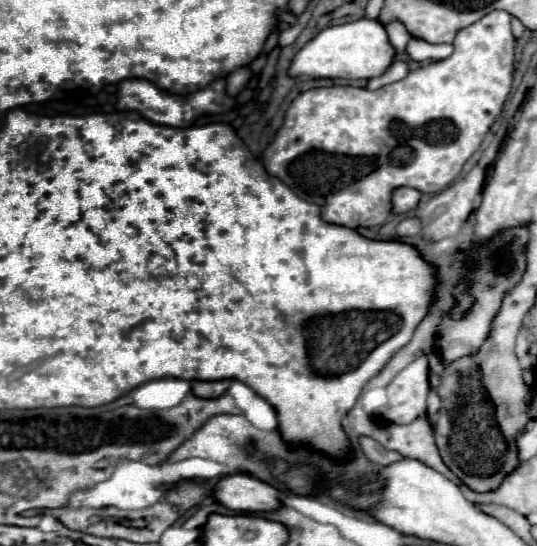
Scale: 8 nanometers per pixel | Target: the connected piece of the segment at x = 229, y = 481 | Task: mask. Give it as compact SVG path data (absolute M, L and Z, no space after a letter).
M250 474L222 476L212 496L218 504L236 512L270 512L280 506L278 490Z

